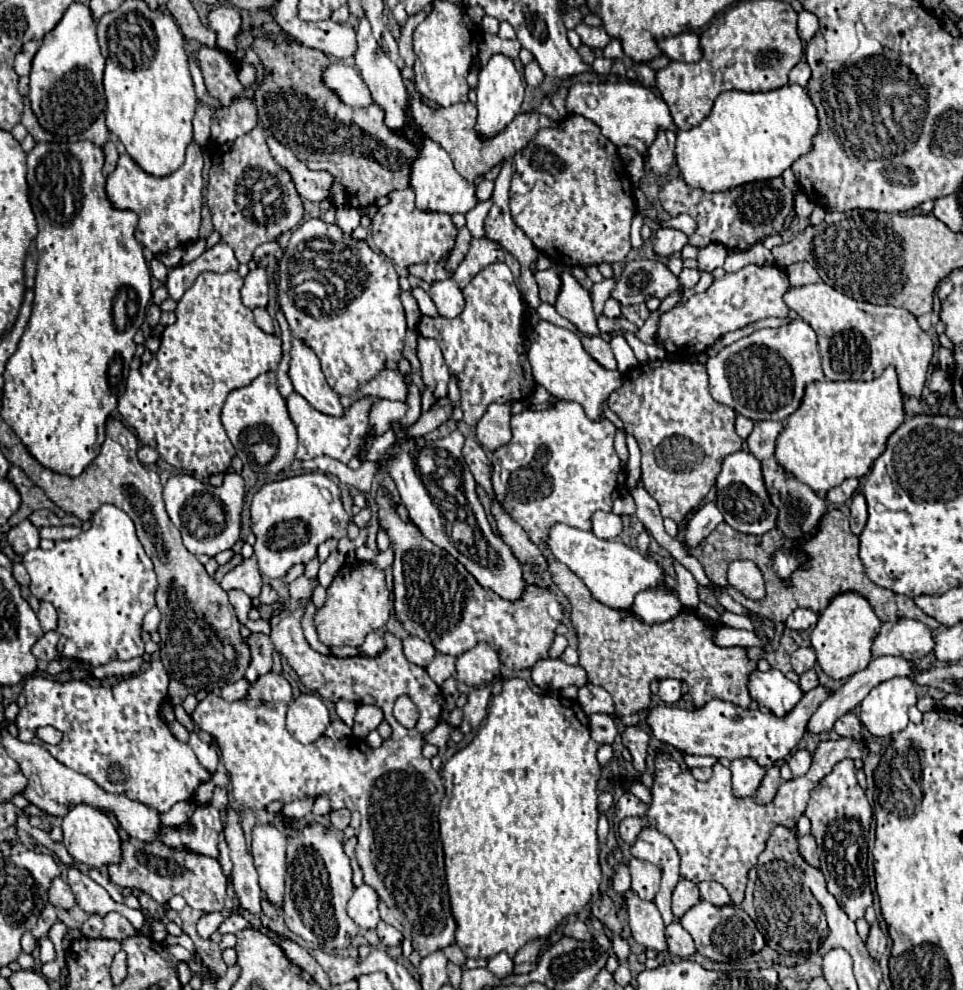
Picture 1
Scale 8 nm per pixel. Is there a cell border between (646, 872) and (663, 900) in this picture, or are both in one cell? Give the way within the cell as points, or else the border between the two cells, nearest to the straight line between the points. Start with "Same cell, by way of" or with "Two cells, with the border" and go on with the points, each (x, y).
Two cells, with the border (632, 855), (635, 858), (652, 862), (661, 869), (660, 888), (653, 901)

